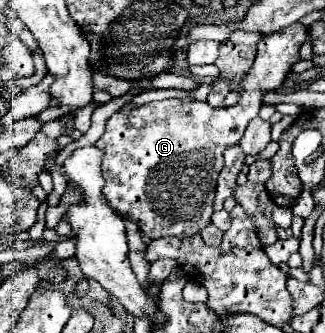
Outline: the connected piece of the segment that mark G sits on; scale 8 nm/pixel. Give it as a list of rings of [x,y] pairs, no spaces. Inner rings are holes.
[[[300,22],[286,26],[274,34],[262,36],[258,42],[258,54],[254,60],[254,66],[242,80],[240,90],[240,102],[230,108],[212,108],[208,102],[184,102],[184,100],[160,100],[150,102],[140,108],[132,108],[126,114],[122,110],[114,112],[108,122],[102,138],[96,142],[96,146],[104,152],[102,156],[102,176],[106,180],[102,194],[110,202],[110,206],[120,212],[126,220],[132,220],[138,224],[140,232],[144,232],[150,240],[162,238],[162,236],[194,236],[202,228],[210,224],[212,216],[212,202],[216,192],[216,180],[224,166],[222,154],[226,148],[240,142],[248,122],[258,116],[260,104],[262,104],[262,92],[276,90],[286,72],[290,72],[292,64],[300,60],[300,46],[306,42],[308,28]]]

